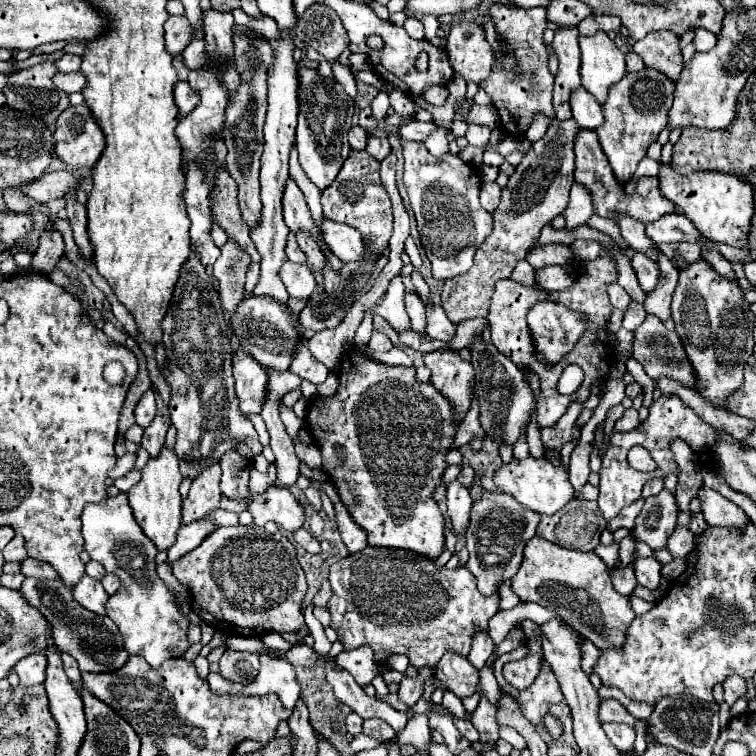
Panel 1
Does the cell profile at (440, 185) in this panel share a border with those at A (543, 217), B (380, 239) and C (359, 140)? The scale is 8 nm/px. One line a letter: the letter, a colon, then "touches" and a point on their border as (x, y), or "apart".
A: touches (474, 253)
B: apart
C: apart

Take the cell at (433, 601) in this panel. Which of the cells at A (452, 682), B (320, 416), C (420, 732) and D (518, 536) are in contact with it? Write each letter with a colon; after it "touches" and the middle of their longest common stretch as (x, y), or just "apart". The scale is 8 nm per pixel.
A: touches (445, 654)
B: touches (403, 549)
C: apart
D: touches (476, 583)

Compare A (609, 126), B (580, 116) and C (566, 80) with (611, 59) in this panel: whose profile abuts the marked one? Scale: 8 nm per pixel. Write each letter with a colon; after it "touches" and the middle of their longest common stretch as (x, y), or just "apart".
A: touches (612, 85)
B: touches (591, 94)
C: touches (580, 59)

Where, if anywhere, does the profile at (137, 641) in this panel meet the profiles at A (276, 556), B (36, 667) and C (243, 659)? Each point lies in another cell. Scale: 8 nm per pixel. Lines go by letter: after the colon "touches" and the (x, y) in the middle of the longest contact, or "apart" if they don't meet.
A: touches (197, 615)
B: apart
C: apart

